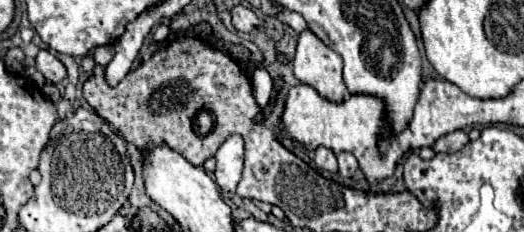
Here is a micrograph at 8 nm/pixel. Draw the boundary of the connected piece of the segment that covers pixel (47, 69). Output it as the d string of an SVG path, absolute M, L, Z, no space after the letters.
M39 50L39 54L35 56L35 66L47 78L47 82L53 84L59 84L67 76L67 70L61 60L57 60L49 50Z

